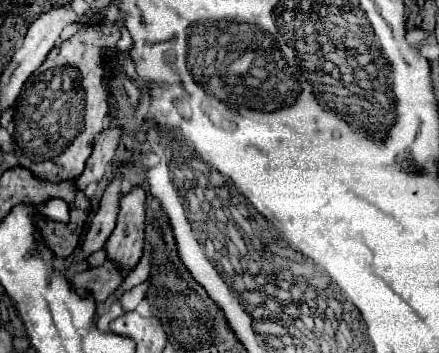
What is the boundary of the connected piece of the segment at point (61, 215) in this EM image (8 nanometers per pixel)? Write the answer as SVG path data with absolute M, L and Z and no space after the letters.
M51 199L47 201L47 205L41 207L41 215L47 217L47 219L53 219L53 221L69 221L69 207L65 201L61 199Z

